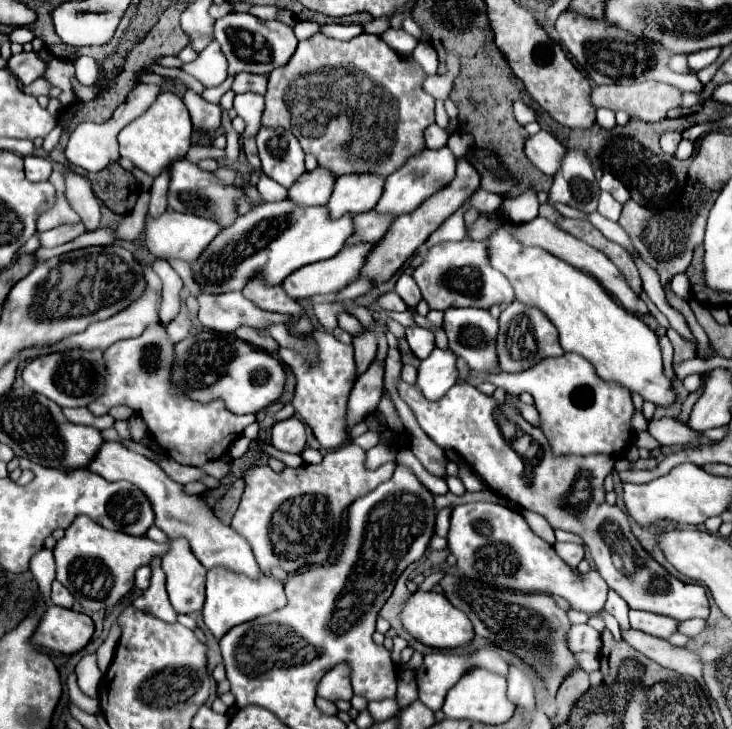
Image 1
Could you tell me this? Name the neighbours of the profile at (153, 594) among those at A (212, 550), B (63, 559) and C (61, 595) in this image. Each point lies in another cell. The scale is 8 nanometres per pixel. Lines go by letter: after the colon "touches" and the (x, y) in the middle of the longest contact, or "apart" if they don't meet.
A: apart
B: touches (152, 557)
C: apart

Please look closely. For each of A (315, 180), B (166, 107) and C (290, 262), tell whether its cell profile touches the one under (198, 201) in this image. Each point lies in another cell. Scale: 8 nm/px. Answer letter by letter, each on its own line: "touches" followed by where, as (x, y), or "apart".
A: apart
B: touches (174, 160)
C: touches (231, 224)

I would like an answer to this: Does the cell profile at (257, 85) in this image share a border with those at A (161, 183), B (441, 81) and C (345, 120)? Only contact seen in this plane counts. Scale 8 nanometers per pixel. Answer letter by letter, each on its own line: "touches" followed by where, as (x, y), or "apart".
A: apart
B: apart
C: touches (266, 84)

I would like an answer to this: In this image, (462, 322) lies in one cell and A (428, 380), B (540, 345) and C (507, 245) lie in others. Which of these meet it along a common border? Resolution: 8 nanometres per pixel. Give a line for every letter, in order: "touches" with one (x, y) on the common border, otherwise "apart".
A: touches (454, 353)
B: touches (495, 346)
C: apart

